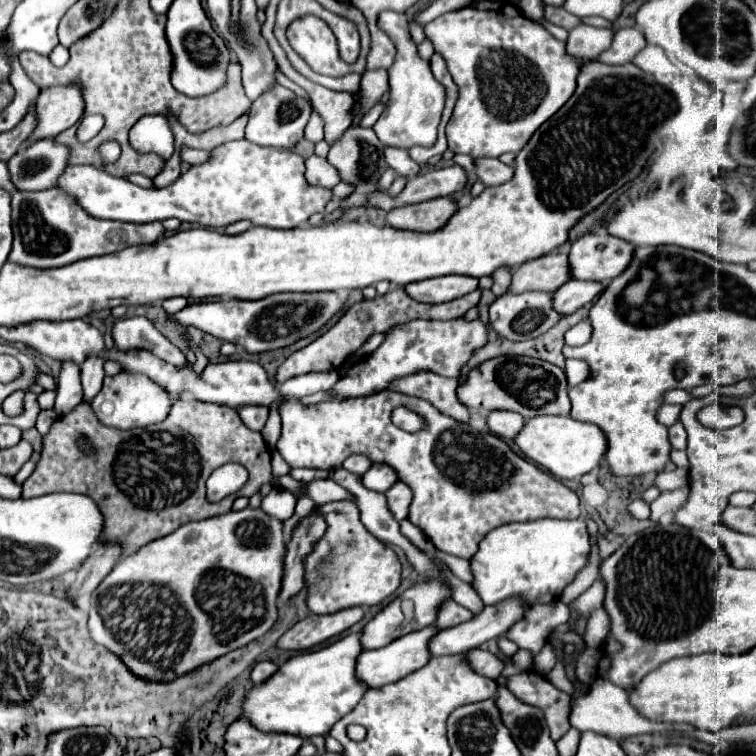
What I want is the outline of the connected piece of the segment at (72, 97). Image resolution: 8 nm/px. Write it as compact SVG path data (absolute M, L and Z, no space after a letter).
M80 83L68 85L52 85L40 91L36 101L38 125L26 143L32 139L48 139L56 137L76 121L80 121L84 113L84 97Z

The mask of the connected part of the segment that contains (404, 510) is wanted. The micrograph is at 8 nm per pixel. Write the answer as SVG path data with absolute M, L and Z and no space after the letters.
M398 481L392 489L386 491L386 497L388 497L388 507L392 509L394 517L398 521L406 519L408 517L408 507L412 503L412 491L410 491L410 487L406 483Z

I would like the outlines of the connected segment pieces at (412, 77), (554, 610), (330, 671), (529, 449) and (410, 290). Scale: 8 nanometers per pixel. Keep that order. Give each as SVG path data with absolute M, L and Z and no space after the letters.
M382 11L378 17L378 27L386 31L396 43L396 59L388 69L390 77L390 99L384 113L374 123L372 131L378 135L382 145L410 149L414 145L432 147L436 143L436 129L444 109L444 87L434 79L430 65L418 57L416 45L408 33L408 21L404 13Z
M562 601L536 605L528 609L524 619L518 621L506 633L506 637L510 637L520 649L526 649L532 655L538 655L542 647L548 643L554 627L568 623L568 619L570 619L570 609Z
M350 633L328 647L322 647L312 653L300 653L292 659L288 659L268 683L256 685L244 701L242 713L252 721L254 727L260 731L276 731L276 733L292 733L292 735L302 735L302 737L314 737L314 735L326 735L332 725L342 719L346 713L352 711L352 707L358 705L358 701L364 697L368 687L356 677L356 661L358 655L364 651L360 643L362 633Z
M542 415L528 419L524 429L516 437L516 445L528 459L548 469L558 479L582 477L592 469L600 467L608 449L606 435L598 425L576 421L572 417L558 417L558 415Z
M446 275L436 279L424 279L420 283L408 283L404 289L412 299L420 303L444 303L478 289L478 279L466 275Z

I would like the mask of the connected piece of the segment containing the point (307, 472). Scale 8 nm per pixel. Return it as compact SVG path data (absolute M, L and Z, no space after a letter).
M292 469L290 477L294 477L296 481L312 481L312 479L324 479L328 477L328 470L318 469Z

